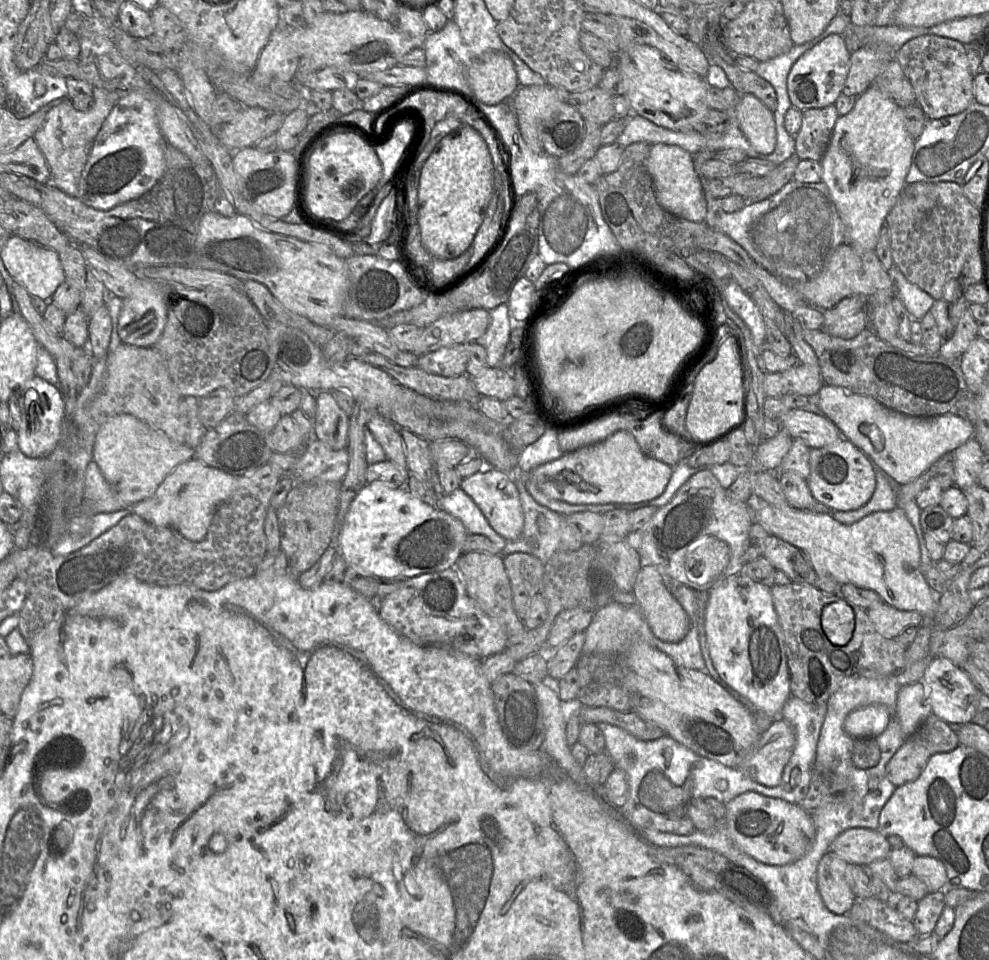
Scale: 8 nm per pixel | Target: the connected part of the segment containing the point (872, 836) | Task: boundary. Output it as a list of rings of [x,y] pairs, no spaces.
[[[856,827],[838,835],[830,850],[849,864],[868,866],[874,861],[888,858],[892,847],[879,830]]]

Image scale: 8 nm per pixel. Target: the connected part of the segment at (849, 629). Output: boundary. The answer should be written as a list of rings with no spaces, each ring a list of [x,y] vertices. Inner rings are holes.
[[[839,599],[827,605],[821,614],[823,632],[835,645],[846,645],[852,638],[855,629],[853,604]]]

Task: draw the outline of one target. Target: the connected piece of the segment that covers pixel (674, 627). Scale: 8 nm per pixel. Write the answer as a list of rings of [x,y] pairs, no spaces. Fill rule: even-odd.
[[[644,564],[637,574],[632,593],[636,598],[636,605],[655,637],[670,643],[677,643],[684,639],[690,630],[689,616],[672,594],[667,578],[659,569]]]

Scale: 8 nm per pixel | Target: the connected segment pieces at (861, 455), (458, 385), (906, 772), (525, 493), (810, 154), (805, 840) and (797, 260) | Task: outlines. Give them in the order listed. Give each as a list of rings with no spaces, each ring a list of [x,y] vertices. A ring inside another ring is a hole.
[[[840,437],[835,443],[810,451],[809,489],[817,503],[831,511],[851,511],[864,506],[876,487],[876,466],[873,461],[851,441]]]
[[[376,352],[351,357],[382,369],[403,387],[436,400],[466,401],[472,406],[478,406],[482,397],[467,375],[444,377],[430,374],[418,367],[402,367]]]
[[[932,715],[915,734],[906,738],[886,765],[885,775],[896,787],[912,782],[933,755],[950,752],[959,744],[958,734],[948,723]]]
[[[518,470],[513,475],[516,479],[520,502],[524,512],[523,531],[518,539],[507,542],[501,555],[527,553],[535,556],[544,564],[557,552],[578,550],[584,544],[579,534],[574,533],[574,530],[567,522],[566,516],[554,512],[535,501],[525,485],[525,474],[527,473],[520,473]]]
[[[835,105],[803,110],[802,125],[795,137],[795,155],[800,160],[821,162],[839,118]]]
[[[755,791],[742,793],[726,804],[726,827],[739,849],[770,865],[785,865],[802,858],[816,836],[814,821],[801,806]]]
[[[791,181],[772,196],[747,205],[733,213],[724,212],[718,199],[705,194],[707,214],[704,220],[710,228],[726,234],[738,243],[761,267],[779,279],[798,283],[816,277],[828,262],[833,252],[846,243],[846,233],[840,214],[825,183]]]

